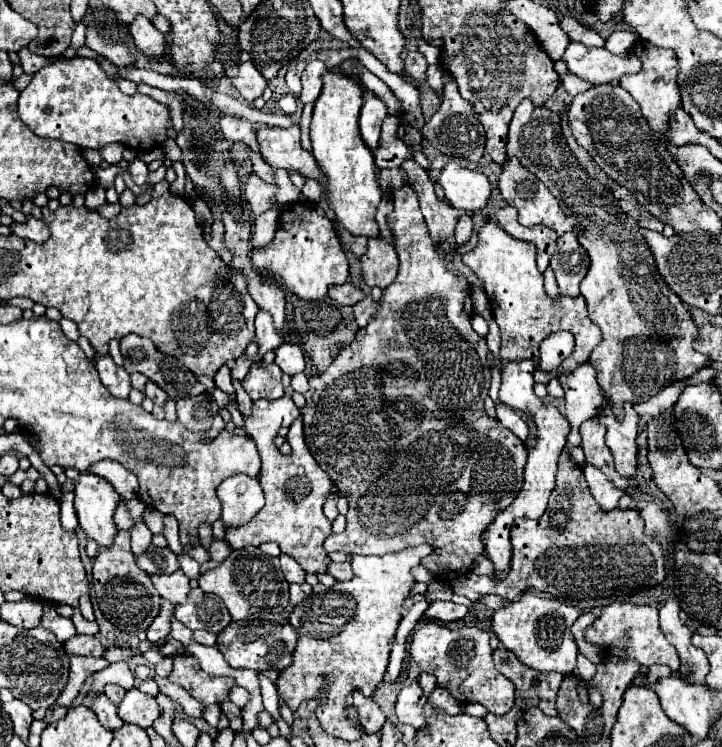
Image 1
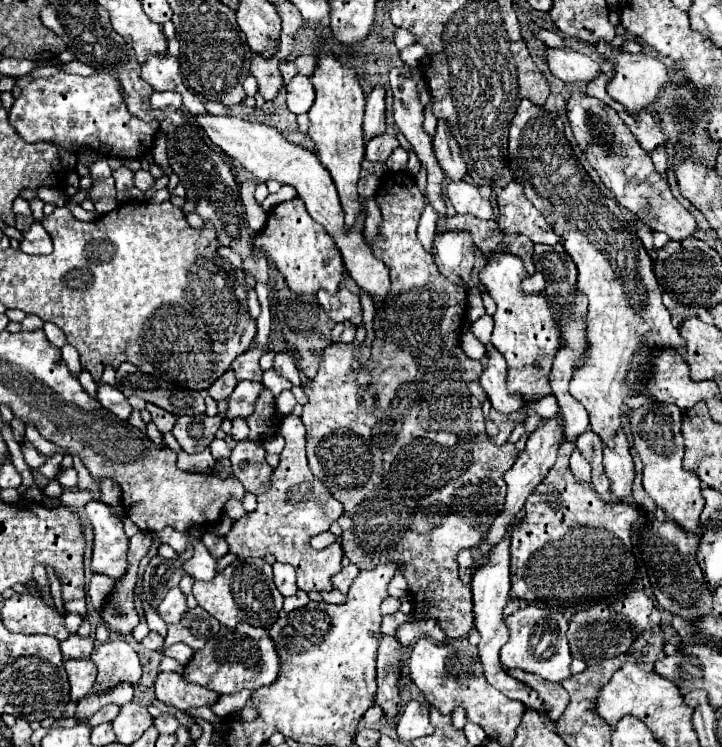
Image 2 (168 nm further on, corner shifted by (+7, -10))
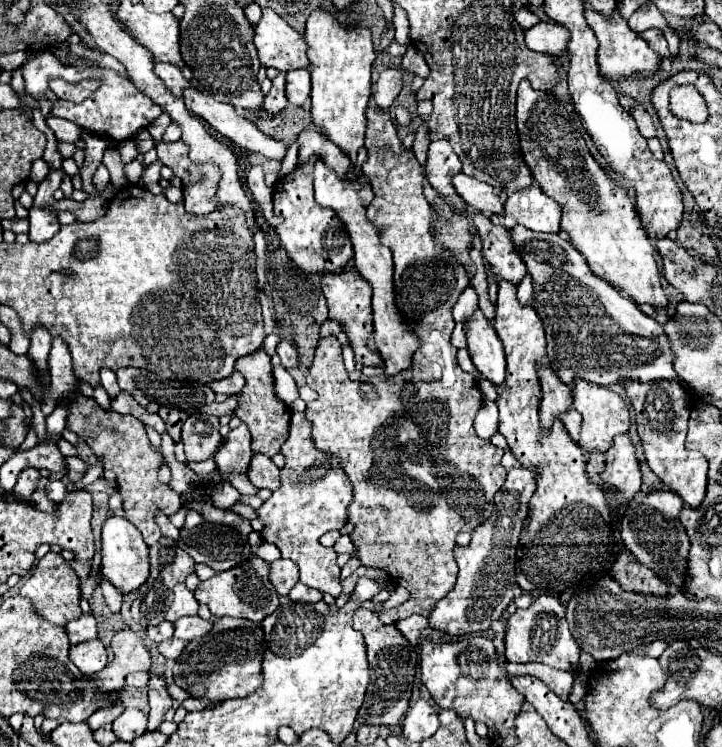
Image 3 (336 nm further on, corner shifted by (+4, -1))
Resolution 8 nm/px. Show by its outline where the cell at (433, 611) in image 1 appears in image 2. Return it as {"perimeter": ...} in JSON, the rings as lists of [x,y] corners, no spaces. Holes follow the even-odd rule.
{"perimeter":[[[422,618],[422,620],[410,620],[402,624],[396,632],[396,638],[400,640],[402,646],[410,646],[416,638],[432,638],[436,642],[442,642],[446,638],[442,626],[434,618]]]}

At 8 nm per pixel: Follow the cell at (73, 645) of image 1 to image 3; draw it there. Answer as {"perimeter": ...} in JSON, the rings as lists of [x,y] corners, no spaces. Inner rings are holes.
{"perimeter":[[[83,613],[79,619],[71,621],[65,625],[67,633],[69,633],[69,641],[71,645],[77,645],[77,643],[83,643],[83,641],[89,641],[89,639],[95,639],[97,637],[97,629],[95,629],[95,617],[89,613]]]}

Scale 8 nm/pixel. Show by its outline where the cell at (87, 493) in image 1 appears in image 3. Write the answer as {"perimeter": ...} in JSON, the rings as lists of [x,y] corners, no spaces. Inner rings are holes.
{"perimeter":[[[109,517],[103,525],[103,549],[101,549],[103,577],[123,595],[137,591],[149,577],[149,547],[141,537],[141,531],[123,517]]]}

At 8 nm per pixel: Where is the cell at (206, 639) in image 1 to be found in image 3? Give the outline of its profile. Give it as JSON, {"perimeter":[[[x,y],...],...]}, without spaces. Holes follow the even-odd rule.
{"perimeter":[[[171,637],[171,639],[159,643],[159,653],[163,657],[169,657],[169,659],[177,659],[183,649],[185,649],[185,641],[181,641],[177,637]]]}

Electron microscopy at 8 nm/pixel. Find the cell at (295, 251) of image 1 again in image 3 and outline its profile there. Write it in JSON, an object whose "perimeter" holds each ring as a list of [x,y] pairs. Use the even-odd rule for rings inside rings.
{"perimeter":[[[317,155],[311,157],[307,163],[297,165],[289,175],[279,177],[275,183],[273,207],[275,213],[281,215],[285,221],[277,225],[277,235],[281,237],[283,247],[287,249],[293,263],[307,271],[307,273],[339,273],[345,263],[353,257],[351,239],[347,229],[337,219],[335,211],[329,207],[319,207],[313,197],[313,165]]]}

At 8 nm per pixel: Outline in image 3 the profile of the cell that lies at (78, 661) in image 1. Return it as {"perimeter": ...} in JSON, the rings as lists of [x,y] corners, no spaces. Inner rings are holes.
{"perimeter":[[[99,639],[71,645],[69,657],[85,675],[97,673],[107,665],[107,649]]]}

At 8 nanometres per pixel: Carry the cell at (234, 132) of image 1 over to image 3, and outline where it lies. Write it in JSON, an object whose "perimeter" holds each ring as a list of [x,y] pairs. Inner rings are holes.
{"perimeter":[[[157,63],[155,65],[155,73],[159,75],[159,79],[165,83],[165,87],[175,95],[175,97],[181,97],[183,91],[189,87],[187,79],[183,77],[181,69],[171,65],[171,63]]]}

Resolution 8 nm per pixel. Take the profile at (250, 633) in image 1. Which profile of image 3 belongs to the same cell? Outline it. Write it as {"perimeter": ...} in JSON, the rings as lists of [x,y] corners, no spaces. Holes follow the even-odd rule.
{"perimeter":[[[221,617],[213,623],[213,629],[205,637],[187,643],[181,657],[173,665],[173,679],[195,699],[207,699],[215,703],[225,699],[243,699],[263,683],[263,653],[265,641],[259,625],[251,623],[249,619]]]}

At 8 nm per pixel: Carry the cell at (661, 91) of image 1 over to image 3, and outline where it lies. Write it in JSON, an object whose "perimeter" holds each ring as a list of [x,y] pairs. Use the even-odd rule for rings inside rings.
{"perimeter":[[[587,7],[585,19],[599,41],[599,71],[601,71],[601,75],[605,75],[607,79],[623,79],[623,77],[631,77],[631,75],[639,77],[639,75],[649,75],[649,73],[657,71],[661,57],[653,49],[649,49],[649,45],[635,31],[629,29],[627,19],[623,19],[617,9],[613,11],[611,19],[607,19],[605,15],[599,15],[597,11],[591,11],[591,7]]]}

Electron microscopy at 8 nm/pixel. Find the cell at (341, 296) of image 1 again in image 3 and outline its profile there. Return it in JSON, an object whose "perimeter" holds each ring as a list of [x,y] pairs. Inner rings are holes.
{"perimeter":[[[341,271],[341,273],[327,273],[321,279],[321,289],[323,295],[327,299],[327,307],[329,307],[329,319],[341,323],[343,331],[349,337],[349,343],[355,351],[355,361],[361,365],[371,365],[371,367],[379,367],[383,365],[381,357],[377,351],[367,349],[367,339],[371,337],[373,331],[373,313],[371,313],[371,285],[359,275],[359,273],[351,273],[351,271]]]}

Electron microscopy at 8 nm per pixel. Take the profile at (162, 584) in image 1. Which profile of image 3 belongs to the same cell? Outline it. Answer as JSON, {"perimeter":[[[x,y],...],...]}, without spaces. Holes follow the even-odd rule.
{"perimeter":[[[179,583],[175,587],[175,601],[169,607],[165,619],[167,621],[177,621],[179,617],[185,617],[185,615],[197,615],[197,609],[199,609],[199,603],[195,601],[193,593],[185,587],[185,583]]]}

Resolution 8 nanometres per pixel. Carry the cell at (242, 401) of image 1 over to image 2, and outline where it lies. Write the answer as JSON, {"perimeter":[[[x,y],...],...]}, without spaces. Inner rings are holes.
{"perimeter":[[[234,418],[232,420],[232,438],[238,442],[238,440],[246,440],[248,438],[248,424],[244,418]]]}

